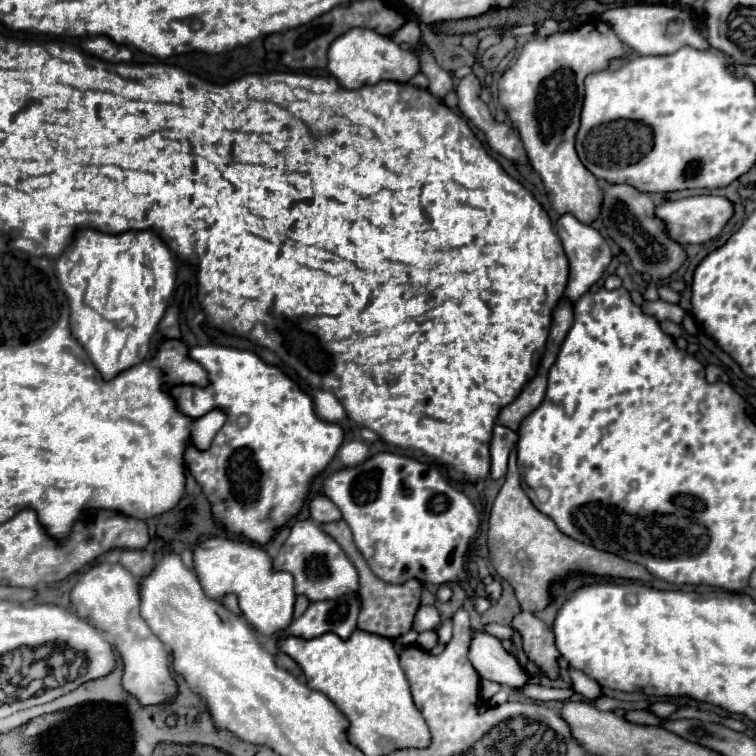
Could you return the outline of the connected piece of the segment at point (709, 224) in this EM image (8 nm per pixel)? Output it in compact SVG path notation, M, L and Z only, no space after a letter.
M699 195L683 200L667 200L655 208L655 216L665 224L665 232L679 244L703 244L713 240L725 222L733 216L733 204L727 198L714 195Z

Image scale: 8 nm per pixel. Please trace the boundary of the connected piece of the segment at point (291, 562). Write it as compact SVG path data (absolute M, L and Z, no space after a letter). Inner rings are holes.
M297 520L291 526L289 538L275 554L275 564L295 578L295 592L305 594L311 602L333 600L345 594L355 594L359 590L355 566L349 562L341 546L313 520Z

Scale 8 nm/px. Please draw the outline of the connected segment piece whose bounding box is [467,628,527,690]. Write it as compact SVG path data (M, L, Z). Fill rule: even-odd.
M471 628L471 644L467 658L477 670L477 674L485 680L499 682L513 690L527 684L527 674L519 666L517 658L507 654L507 650L501 646L501 640L487 634L485 630Z

